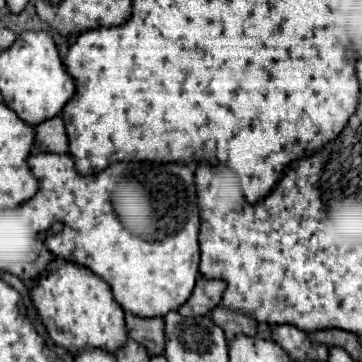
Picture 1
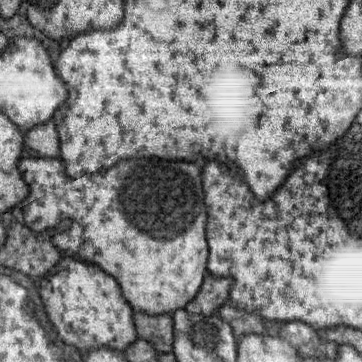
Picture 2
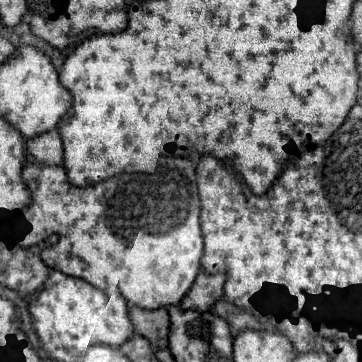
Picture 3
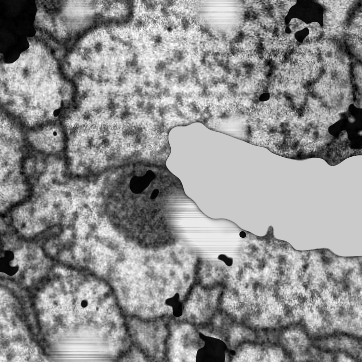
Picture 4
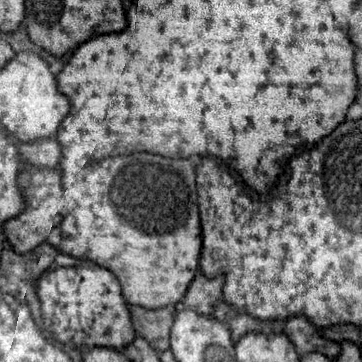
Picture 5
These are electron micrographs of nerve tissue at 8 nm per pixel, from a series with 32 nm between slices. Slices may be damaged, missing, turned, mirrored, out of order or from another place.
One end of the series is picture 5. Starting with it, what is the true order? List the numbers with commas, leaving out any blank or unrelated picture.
5, 4, 3, 2, 1

